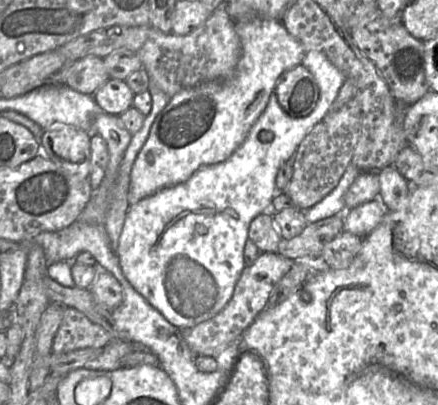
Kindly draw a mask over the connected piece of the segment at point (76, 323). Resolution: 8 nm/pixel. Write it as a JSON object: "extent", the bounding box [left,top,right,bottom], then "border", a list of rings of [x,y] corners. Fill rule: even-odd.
{"extent":[52,307,110,354],"border":[[[64,307],[61,324],[53,339],[52,353],[63,354],[86,348],[102,349],[110,340],[109,334],[83,313]]]}

